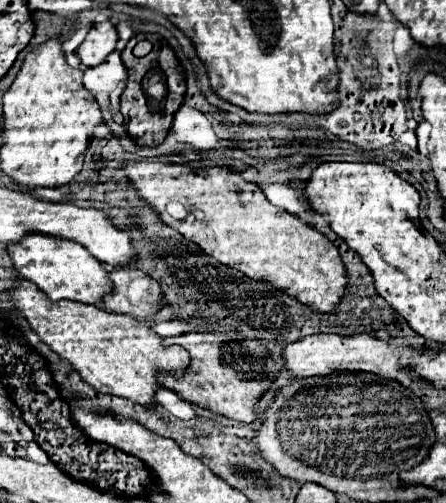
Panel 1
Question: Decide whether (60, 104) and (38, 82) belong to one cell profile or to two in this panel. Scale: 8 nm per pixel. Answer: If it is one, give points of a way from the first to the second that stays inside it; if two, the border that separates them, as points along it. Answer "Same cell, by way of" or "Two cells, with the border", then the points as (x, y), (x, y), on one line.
Same cell, by way of (39, 90)

